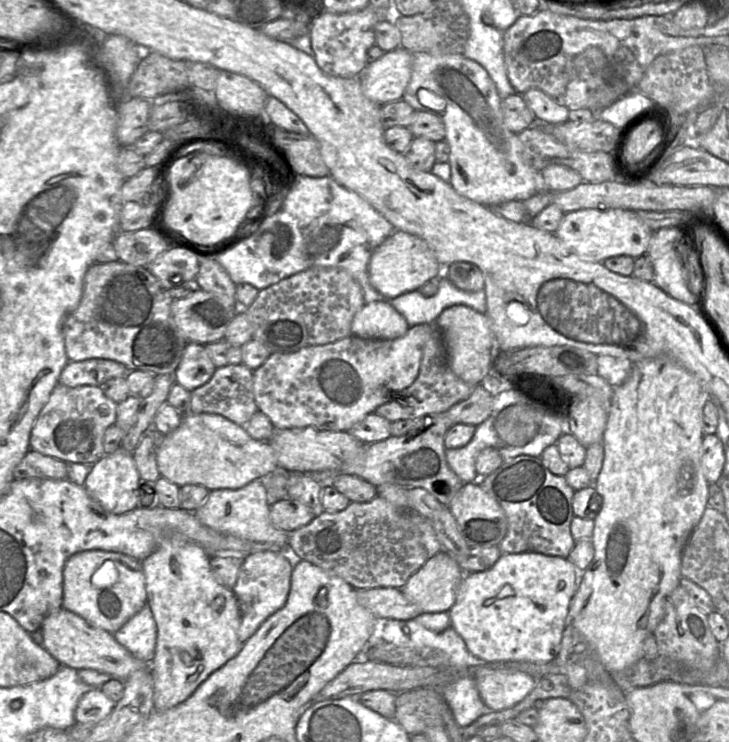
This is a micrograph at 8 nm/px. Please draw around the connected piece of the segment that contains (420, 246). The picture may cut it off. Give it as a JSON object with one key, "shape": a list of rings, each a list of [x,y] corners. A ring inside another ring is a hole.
{"shape":[[[395,230],[370,257],[368,276],[370,285],[387,298],[416,291],[438,276],[442,265],[421,238],[407,232]]]}

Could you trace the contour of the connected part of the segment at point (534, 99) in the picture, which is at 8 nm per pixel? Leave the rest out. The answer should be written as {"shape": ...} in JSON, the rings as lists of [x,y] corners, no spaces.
{"shape":[[[529,89],[521,94],[526,106],[533,112],[537,120],[550,124],[568,121],[569,109],[538,89]]]}

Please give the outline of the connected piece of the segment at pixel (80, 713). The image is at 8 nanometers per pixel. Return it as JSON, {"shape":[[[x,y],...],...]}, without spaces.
{"shape":[[[93,688],[79,699],[75,709],[75,721],[95,723],[105,719],[113,710],[115,702],[108,698],[100,688]]]}

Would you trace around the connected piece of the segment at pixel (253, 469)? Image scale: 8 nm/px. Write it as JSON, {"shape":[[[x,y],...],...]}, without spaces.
{"shape":[[[185,413],[180,425],[165,435],[162,444],[156,448],[156,462],[160,476],[179,487],[187,484],[199,484],[210,491],[217,489],[239,489],[253,480],[271,473],[277,467],[277,457],[268,441],[253,439],[240,426],[222,415],[213,413]]]}

